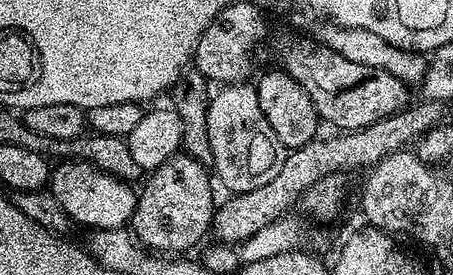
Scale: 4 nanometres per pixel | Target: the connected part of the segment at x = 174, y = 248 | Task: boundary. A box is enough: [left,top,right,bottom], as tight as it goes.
[132,152,216,256]

